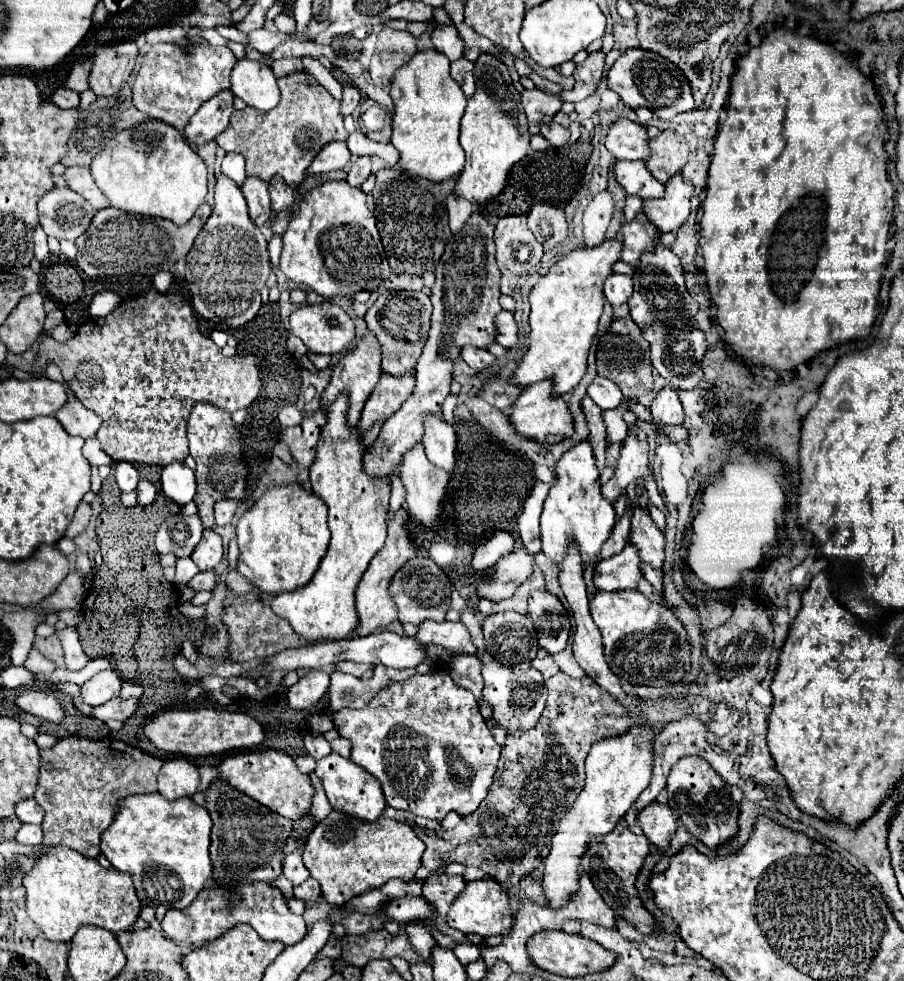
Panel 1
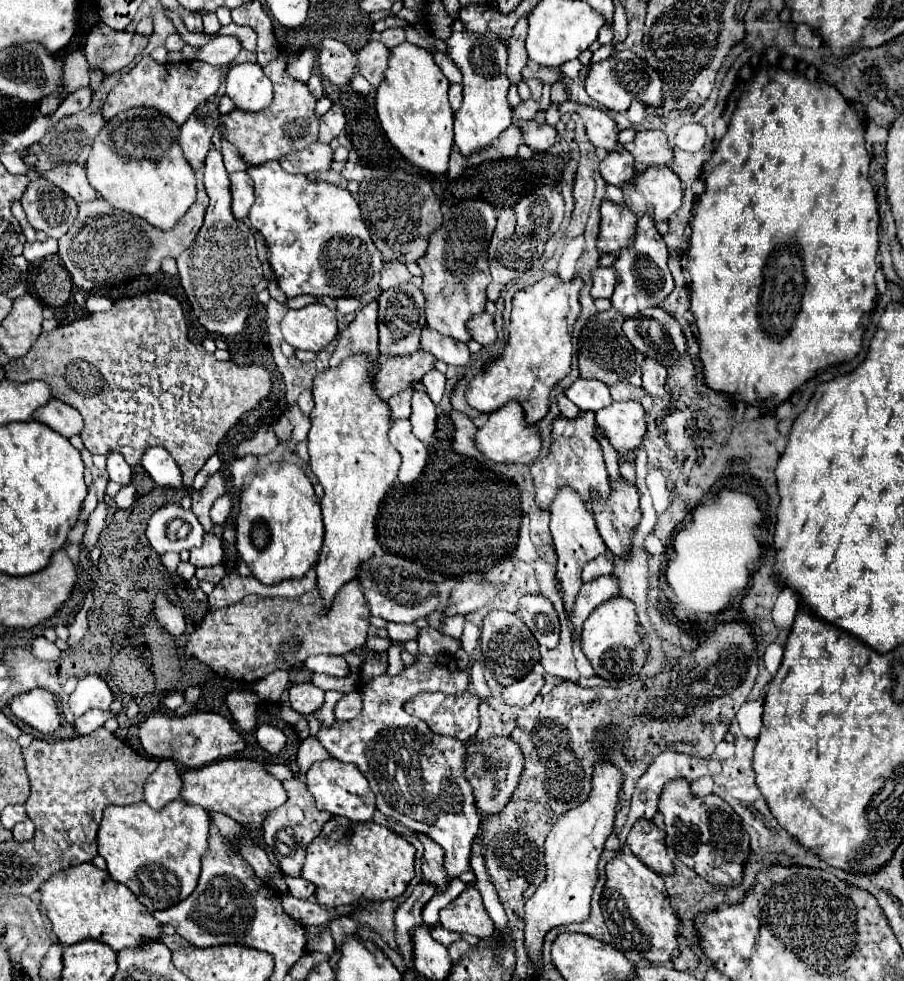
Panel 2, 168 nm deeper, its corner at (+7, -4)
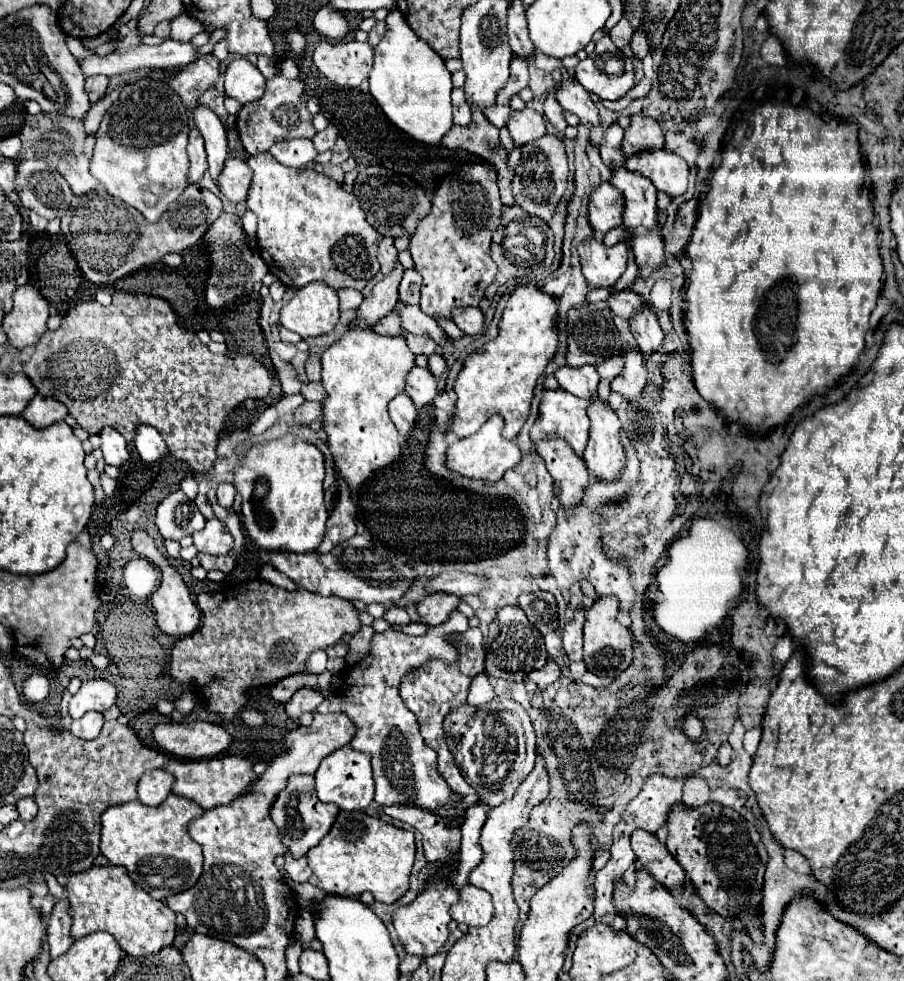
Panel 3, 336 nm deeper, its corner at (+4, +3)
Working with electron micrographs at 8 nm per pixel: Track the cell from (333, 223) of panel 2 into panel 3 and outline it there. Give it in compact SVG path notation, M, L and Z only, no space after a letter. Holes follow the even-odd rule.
M271 153L249 157L247 165L253 171L253 183L245 203L247 209L251 209L259 219L257 243L263 261L269 265L269 271L281 283L295 289L305 287L313 281L321 281L333 289L353 287L363 291L363 287L379 273L379 261L377 261L379 235L367 223L357 197L345 191L337 181L333 181L323 173L317 173L313 169L293 169L281 165Z

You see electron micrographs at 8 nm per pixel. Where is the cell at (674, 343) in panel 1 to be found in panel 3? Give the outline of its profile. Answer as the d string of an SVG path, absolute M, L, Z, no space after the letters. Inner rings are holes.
M625 289L625 291L609 297L611 311L623 319L631 319L633 315L637 315L643 309L643 303L645 303L643 295L635 293L631 289Z

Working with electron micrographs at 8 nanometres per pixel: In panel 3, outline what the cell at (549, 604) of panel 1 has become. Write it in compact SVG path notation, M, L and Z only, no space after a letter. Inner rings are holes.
M537 591L537 593L523 593L519 597L519 607L525 611L527 619L543 633L557 631L559 619L557 619L557 601L553 593L549 591Z

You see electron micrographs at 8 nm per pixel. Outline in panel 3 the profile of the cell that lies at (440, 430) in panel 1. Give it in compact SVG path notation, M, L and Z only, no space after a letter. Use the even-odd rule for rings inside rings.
M413 367L409 377L407 377L407 387L405 393L413 399L415 407L421 409L429 403L433 403L437 389L435 389L437 379L429 373L429 369L421 369L421 367Z

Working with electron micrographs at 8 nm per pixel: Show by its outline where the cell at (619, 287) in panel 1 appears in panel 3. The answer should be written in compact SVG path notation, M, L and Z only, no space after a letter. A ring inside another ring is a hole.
M589 239L578 246L583 275L591 287L613 287L625 271L627 247L621 243L603 247L599 239Z

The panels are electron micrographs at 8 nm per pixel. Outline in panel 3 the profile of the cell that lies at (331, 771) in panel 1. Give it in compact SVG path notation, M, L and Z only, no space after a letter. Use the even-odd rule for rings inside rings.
M347 745L343 749L333 751L321 761L319 769L315 771L315 787L317 787L317 797L323 803L333 803L343 811L365 811L365 807L373 801L373 791L375 791L371 757L367 757L367 753L347 749Z

